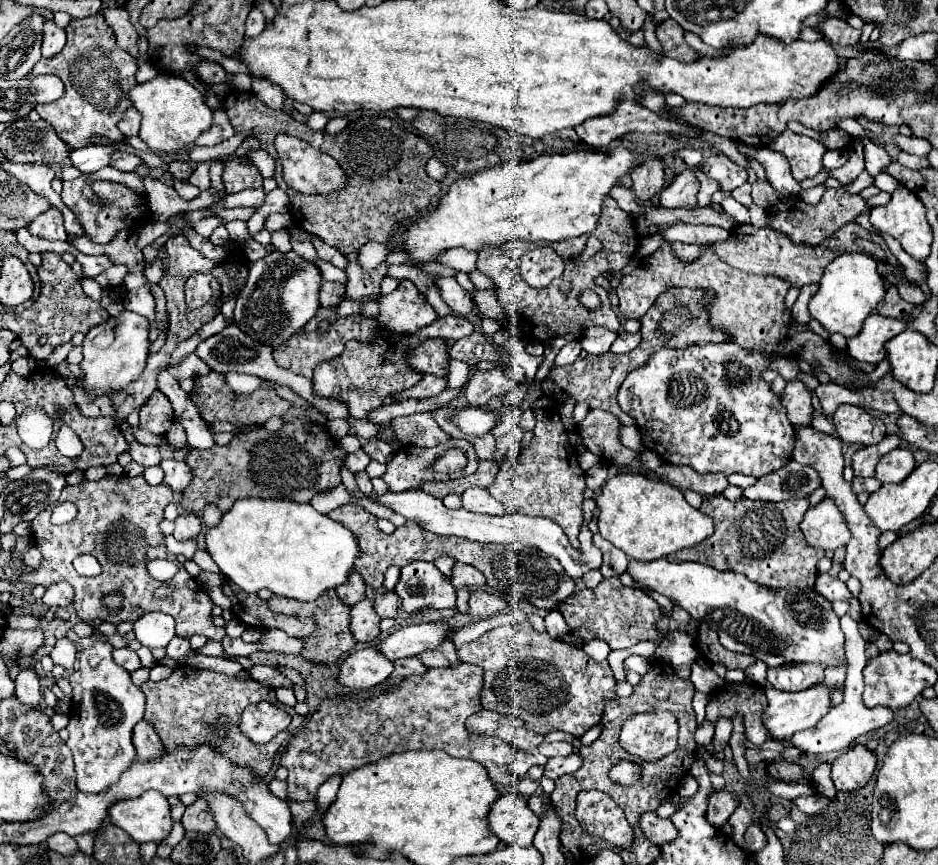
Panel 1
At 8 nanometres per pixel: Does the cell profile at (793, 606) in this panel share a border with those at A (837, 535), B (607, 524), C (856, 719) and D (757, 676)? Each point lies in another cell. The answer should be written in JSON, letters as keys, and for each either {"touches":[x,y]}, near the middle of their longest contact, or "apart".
{"A":"apart","B":{"touches":[647,561]},"C":{"touches":[844,641]},"D":{"touches":[763,662]}}

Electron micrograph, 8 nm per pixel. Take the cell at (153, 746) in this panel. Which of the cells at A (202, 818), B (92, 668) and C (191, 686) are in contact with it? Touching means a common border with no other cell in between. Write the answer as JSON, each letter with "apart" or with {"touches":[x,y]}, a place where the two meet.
{"A":"apart","B":{"touches":[131,737]},"C":{"touches":[156,732]}}

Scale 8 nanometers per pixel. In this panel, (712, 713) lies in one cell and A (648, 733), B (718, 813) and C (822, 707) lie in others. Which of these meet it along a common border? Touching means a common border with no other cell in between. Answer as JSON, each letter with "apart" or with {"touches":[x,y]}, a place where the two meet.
{"A":"apart","B":"apart","C":{"touches":[763,712]}}

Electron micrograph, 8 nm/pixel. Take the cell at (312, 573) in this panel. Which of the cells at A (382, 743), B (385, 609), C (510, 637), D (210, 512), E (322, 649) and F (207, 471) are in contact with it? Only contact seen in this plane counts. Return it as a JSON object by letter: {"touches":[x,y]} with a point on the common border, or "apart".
{"A":"apart","B":"apart","C":"apart","D":{"touches":[217,522]},"E":{"touches":[303,600]},"F":{"touches":[265,498]}}

